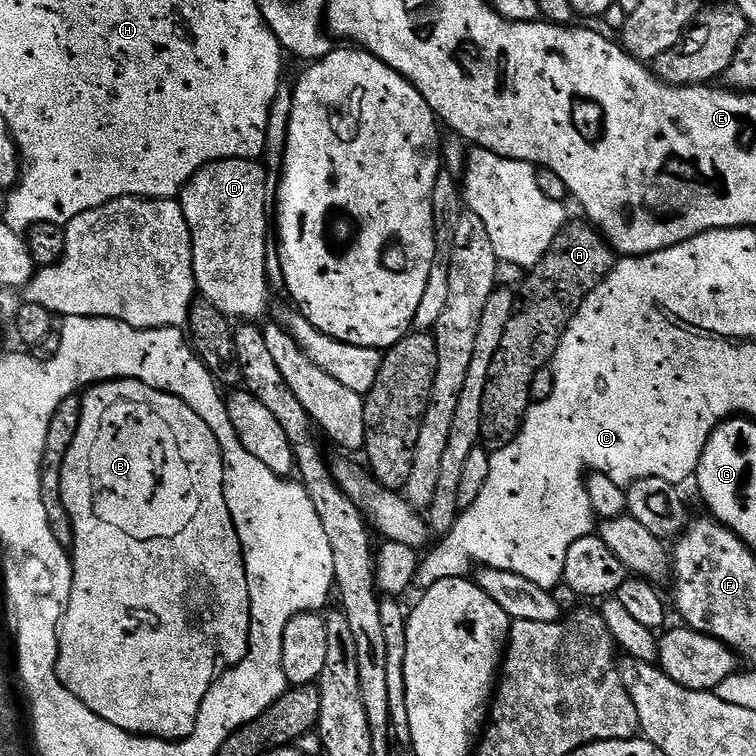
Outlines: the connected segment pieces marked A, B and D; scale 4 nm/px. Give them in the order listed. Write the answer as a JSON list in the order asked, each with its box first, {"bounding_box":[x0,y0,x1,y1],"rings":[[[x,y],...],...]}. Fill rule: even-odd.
[{"bounding_box":[480,222,617,450],"rings":[[[568,222],[554,238],[548,253],[532,265],[520,292],[518,288],[516,308],[506,326],[506,334],[502,334],[502,346],[498,346],[498,354],[494,354],[494,362],[490,366],[490,378],[486,382],[482,402],[484,417],[480,439],[483,447],[495,450],[514,442],[530,407],[530,386],[534,382],[534,374],[551,365],[568,323],[585,298],[612,275],[617,263],[617,253],[612,251],[597,228],[587,222]]]},{"bounding_box":[56,380,252,742],"rings":[[[109,380],[101,382],[95,386],[89,387],[83,393],[80,401],[82,406],[82,414],[78,422],[78,434],[74,434],[74,442],[70,442],[70,450],[66,450],[66,462],[62,462],[62,482],[60,489],[62,490],[62,502],[66,506],[66,510],[72,519],[72,529],[74,530],[74,538],[70,555],[72,558],[72,593],[70,594],[70,602],[67,610],[64,611],[64,618],[60,625],[60,653],[58,654],[58,662],[56,669],[58,670],[58,678],[66,686],[66,690],[70,690],[70,694],[74,694],[86,707],[94,710],[94,714],[98,714],[98,718],[102,718],[106,722],[110,722],[114,726],[118,726],[122,730],[132,733],[133,736],[146,736],[153,740],[167,740],[169,742],[179,742],[185,740],[194,730],[196,719],[200,713],[200,704],[206,698],[206,694],[212,688],[212,685],[228,671],[229,668],[235,668],[246,658],[248,653],[248,639],[250,638],[250,626],[252,625],[252,615],[250,614],[250,590],[244,590],[244,598],[238,596],[236,590],[236,582],[234,582],[234,614],[230,622],[230,630],[228,632],[228,640],[226,640],[226,648],[224,648],[224,570],[230,574],[236,574],[234,578],[238,578],[238,566],[234,562],[244,562],[244,551],[242,550],[242,542],[238,538],[238,530],[234,526],[234,522],[228,517],[228,507],[226,506],[226,498],[224,497],[224,462],[220,458],[220,446],[214,432],[210,430],[210,426],[206,424],[190,408],[190,406],[177,399],[176,396],[171,396],[168,392],[160,392],[157,388],[146,386],[140,380]]]},{"bounding_box":[178,160,272,322],"rings":[[[219,160],[213,164],[207,164],[202,170],[198,170],[192,181],[184,187],[178,199],[182,210],[186,214],[186,222],[190,226],[190,238],[192,239],[192,257],[194,258],[194,278],[199,295],[209,304],[236,322],[256,322],[259,316],[268,312],[268,303],[272,300],[272,292],[268,289],[268,228],[270,232],[270,192],[268,196],[269,169],[263,163],[255,160]]]}]

